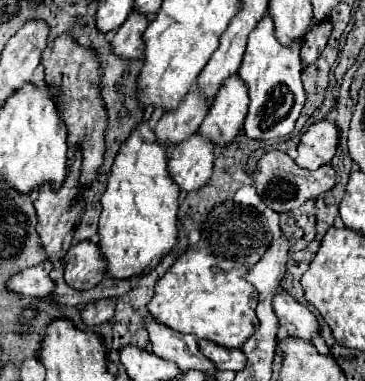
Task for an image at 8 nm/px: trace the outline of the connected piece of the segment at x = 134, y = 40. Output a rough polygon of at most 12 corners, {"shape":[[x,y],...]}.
{"shape":[[133,16],[111,44],[121,58],[143,58],[143,28],[149,16]]}

